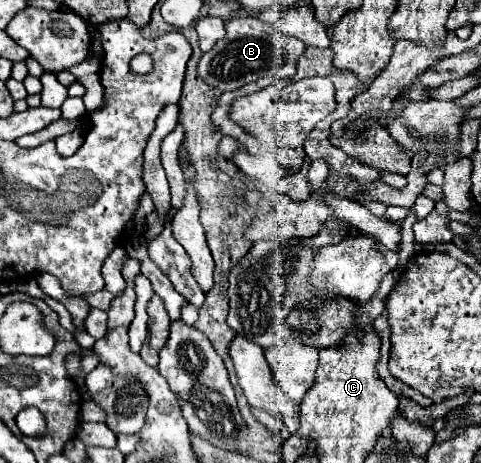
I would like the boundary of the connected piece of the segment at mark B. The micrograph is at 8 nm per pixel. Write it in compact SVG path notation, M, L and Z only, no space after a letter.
M257 17L231 19L225 29L227 35L211 51L203 53L197 65L199 77L219 91L235 91L267 75L277 79L289 79L297 73L297 61L307 49L303 41L275 31L271 25L261 23Z

